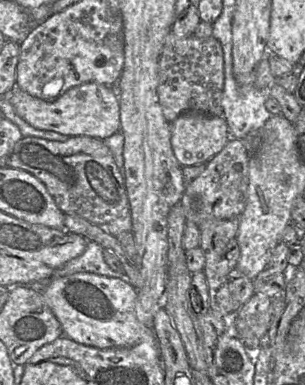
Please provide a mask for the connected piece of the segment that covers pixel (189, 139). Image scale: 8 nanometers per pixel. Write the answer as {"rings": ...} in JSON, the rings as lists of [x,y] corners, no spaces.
{"rings":[[[194,111],[179,115],[170,129],[172,149],[182,166],[206,164],[230,139],[223,116]]]}

